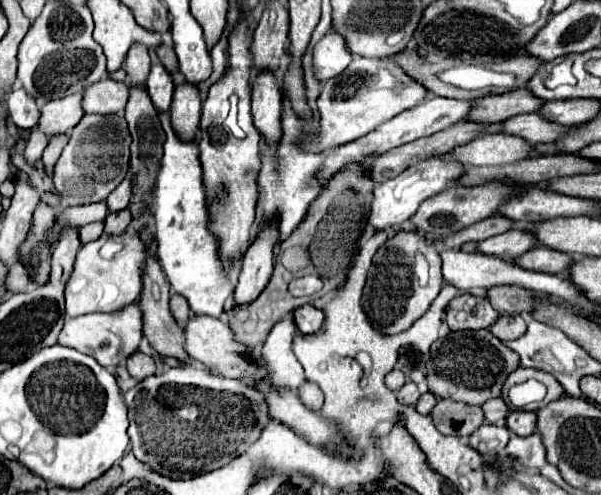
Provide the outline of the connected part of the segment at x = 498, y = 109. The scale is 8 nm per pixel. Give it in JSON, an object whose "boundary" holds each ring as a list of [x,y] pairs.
{"boundary":[[[525,87],[515,89],[511,93],[503,95],[487,95],[483,99],[477,99],[473,109],[469,111],[469,117],[465,121],[481,121],[481,125],[491,125],[491,123],[501,123],[513,115],[521,113],[535,113],[543,101],[533,97]]]}

